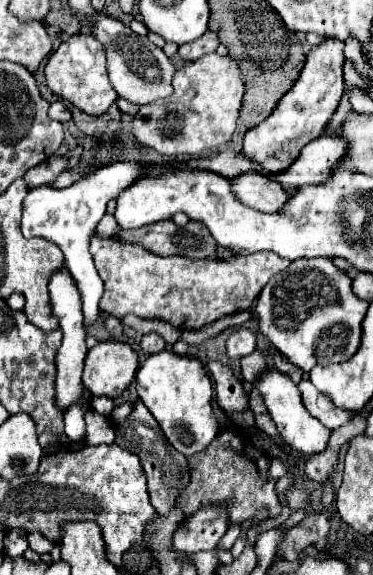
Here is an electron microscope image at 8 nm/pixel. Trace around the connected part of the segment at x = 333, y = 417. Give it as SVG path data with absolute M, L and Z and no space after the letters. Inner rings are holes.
M302 380L300 384L298 384L298 390L300 390L300 394L302 394L302 402L304 402L304 406L306 406L306 410L314 416L314 418L318 418L324 426L328 426L330 430L334 430L334 428L338 428L338 426L344 426L346 422L350 422L352 418L354 418L354 414L346 414L346 411L340 410L340 408L336 408L334 404L332 404L332 400L326 396L326 394L322 394L320 390L316 390L316 386L310 382L310 380Z

